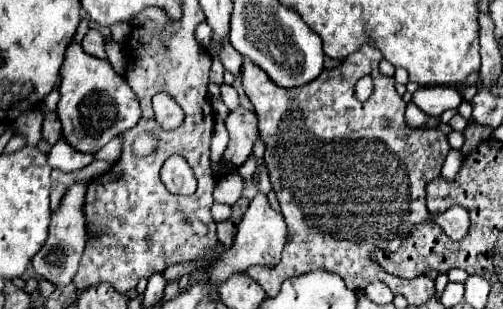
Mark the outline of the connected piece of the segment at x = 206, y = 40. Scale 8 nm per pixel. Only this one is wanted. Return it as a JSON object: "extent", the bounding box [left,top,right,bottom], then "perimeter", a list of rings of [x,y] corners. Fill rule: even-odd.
{"extent":[196,22,212,48],"perimeter":[[[200,22],[200,26],[196,26],[196,40],[206,48],[210,44],[210,38],[212,38],[212,28],[208,26],[208,22]]]}

